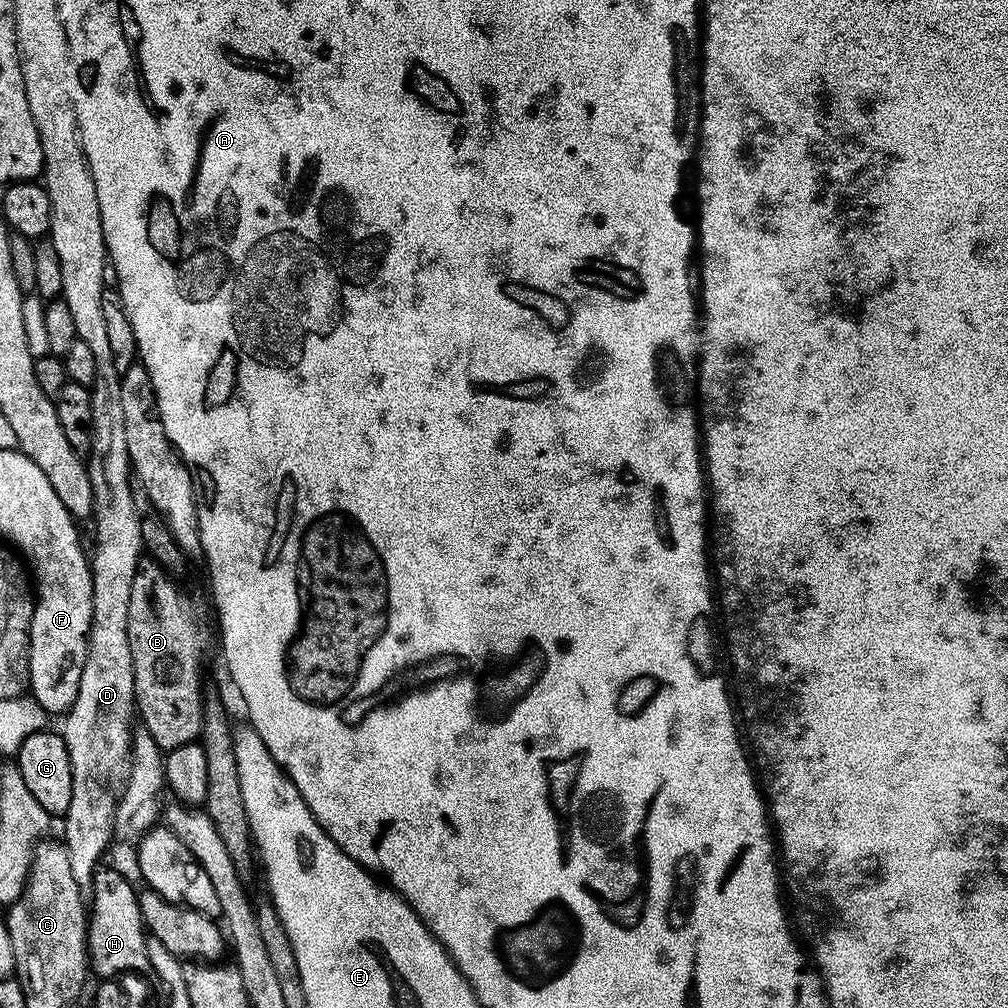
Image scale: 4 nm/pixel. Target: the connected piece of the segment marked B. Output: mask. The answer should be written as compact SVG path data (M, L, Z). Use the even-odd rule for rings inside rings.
M155 562L141 563L134 574L134 586L130 586L130 614L128 637L130 658L134 670L135 711L142 727L154 738L162 750L191 744L200 735L203 722L202 685L200 686L200 659L208 644L208 624L196 604L191 604L180 593L180 588L171 575Z

